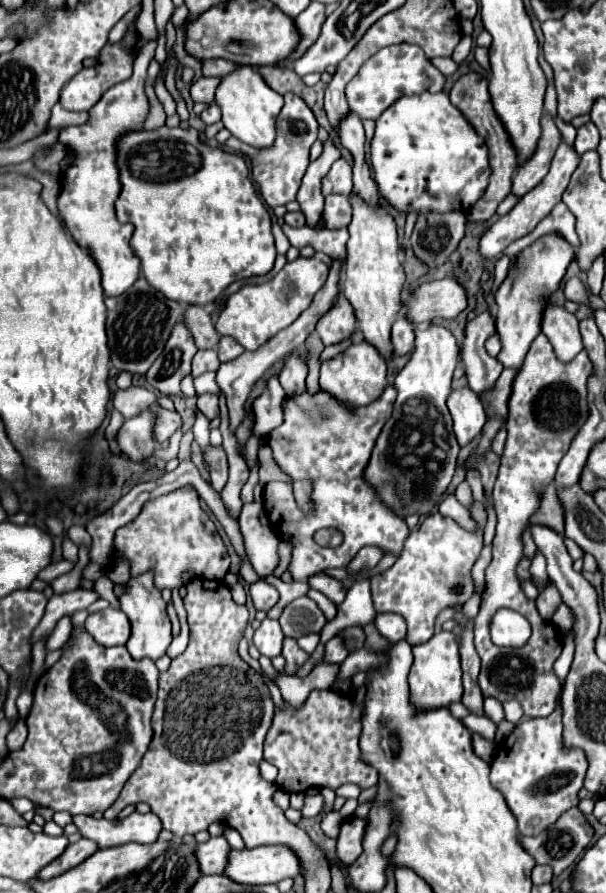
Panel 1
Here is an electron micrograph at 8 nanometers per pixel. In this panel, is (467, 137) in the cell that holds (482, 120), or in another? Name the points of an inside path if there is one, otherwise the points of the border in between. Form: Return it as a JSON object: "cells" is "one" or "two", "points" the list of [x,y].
{"cells":"two","points":[[450,98],[451,104],[456,106],[465,115],[465,118],[469,120],[477,134],[485,139],[492,169]]}

